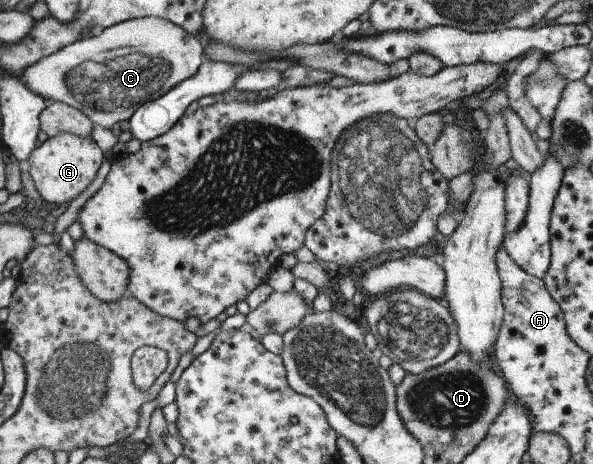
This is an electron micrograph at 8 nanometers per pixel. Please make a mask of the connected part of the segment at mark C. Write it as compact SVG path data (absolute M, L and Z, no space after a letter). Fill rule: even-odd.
M138 17L112 25L110 28L105 28L96 33L92 33L91 36L83 37L72 44L62 47L51 55L42 57L40 60L37 60L34 64L27 66L23 71L21 71L18 80L33 95L38 95L45 101L58 101L67 104L68 106L79 110L91 123L109 129L112 124L117 124L117 122L121 122L122 120L128 120L133 115L133 112L136 112L139 109L139 106L142 106L148 101L160 98L163 94L166 94L171 88L174 88L183 80L194 76L201 67L201 58L203 58L203 52L197 36L184 32L179 26L176 26L169 22L169 20L164 20L160 17Z

